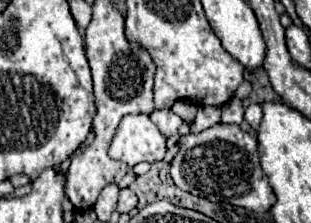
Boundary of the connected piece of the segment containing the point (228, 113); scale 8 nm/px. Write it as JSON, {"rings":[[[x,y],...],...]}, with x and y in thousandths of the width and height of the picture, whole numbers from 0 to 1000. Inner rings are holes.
{"rings":[[[746,439],[714,484],[714,556],[772,556],[785,538],[785,484],[765,439]]]}

